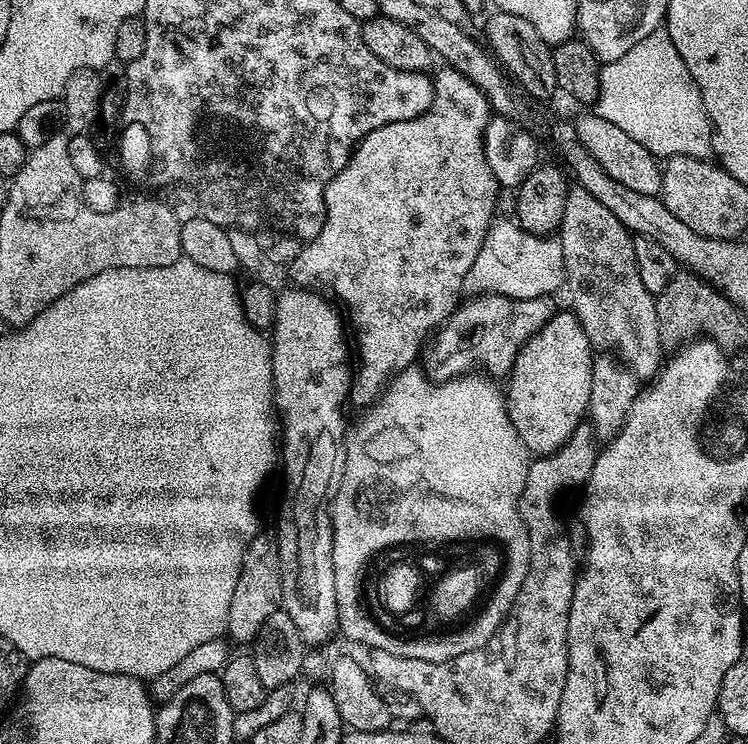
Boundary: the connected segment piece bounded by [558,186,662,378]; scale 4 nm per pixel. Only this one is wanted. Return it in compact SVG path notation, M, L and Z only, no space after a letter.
M579 186L569 187L566 194L566 210L564 211L564 220L558 229L558 239L562 246L562 254L564 255L564 278L566 281L566 289L568 288L568 296L572 299L570 310L578 318L578 322L582 322L582 330L586 330L586 338L590 338L593 349L607 350L609 353L615 354L623 363L631 368L632 373L637 378L651 378L660 371L662 367L662 345L659 340L658 317L655 313L656 296L650 290L646 290L646 286L642 286L642 278L638 275L638 266L634 262L634 237L628 231L626 226L622 226L622 222L618 222L618 218L614 218L614 214L610 214L610 210L606 210L606 206L602 206L602 202L598 202L598 198L594 198L594 194L590 194L590 190Z

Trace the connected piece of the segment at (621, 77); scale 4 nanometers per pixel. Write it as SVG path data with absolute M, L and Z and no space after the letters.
M666 30L646 34L646 38L626 50L622 58L601 67L600 89L594 97L594 111L597 116L606 118L606 122L614 122L614 126L626 130L626 134L630 134L634 142L638 142L647 152L657 157L689 156L706 160L713 155L712 123L704 109L702 94L690 70L686 70L686 62L682 62L682 54L678 54Z

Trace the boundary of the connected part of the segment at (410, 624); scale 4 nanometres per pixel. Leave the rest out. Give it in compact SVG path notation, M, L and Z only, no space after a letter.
M493 535L450 536L445 537L445 540L446 550L444 552L440 552L440 539L427 539L427 537L423 537L422 542L420 542L420 539L411 539L410 542L402 542L402 539L396 540L394 544L388 543L382 545L380 548L377 547L367 556L368 572L361 572L360 574L358 596L364 596L364 599L368 600L368 608L372 612L372 616L376 616L374 624L378 624L384 630L383 636L388 636L390 640L398 640L400 643L421 643L423 640L438 641L451 639L452 635L468 631L468 629L472 628L480 620L484 612L487 612L490 602L496 596L498 584L503 583L503 580L507 577L510 566L507 541L501 541L499 537Z

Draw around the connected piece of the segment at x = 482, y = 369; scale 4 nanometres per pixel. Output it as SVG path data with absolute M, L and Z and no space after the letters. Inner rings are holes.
M476 294L468 299L472 300L465 299L457 306L431 337L426 375L433 382L457 380L475 372L492 378L507 377L524 343L551 318L554 311L548 296L511 300L505 296Z

